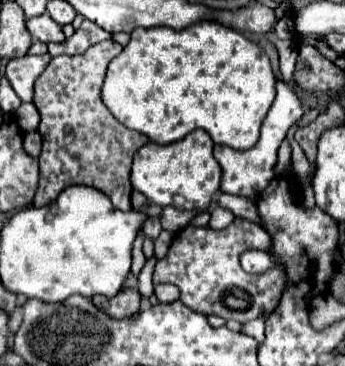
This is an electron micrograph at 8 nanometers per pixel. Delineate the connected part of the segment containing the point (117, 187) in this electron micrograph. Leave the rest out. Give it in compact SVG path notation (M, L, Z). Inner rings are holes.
M101 42L79 56L55 56L37 78L33 104L41 114L39 134L43 136L43 152L39 156L41 176L33 200L35 208L55 202L67 186L85 184L105 192L115 208L131 210L131 160L149 138L123 126L101 100L107 64L121 50L123 46L117 42Z

